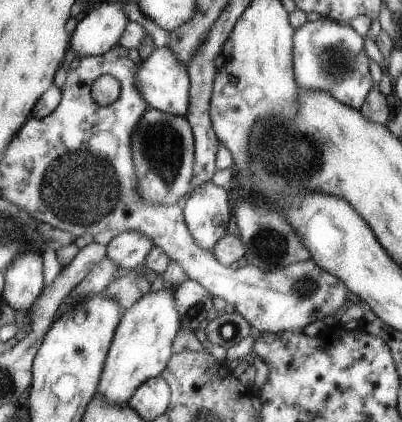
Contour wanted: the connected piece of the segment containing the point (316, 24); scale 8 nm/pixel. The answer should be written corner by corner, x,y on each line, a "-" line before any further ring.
325,16
307,21
295,31
294,68
301,88
329,92
345,106
357,110
363,106
373,88
373,80
369,76
369,58
365,54
361,34
349,24

